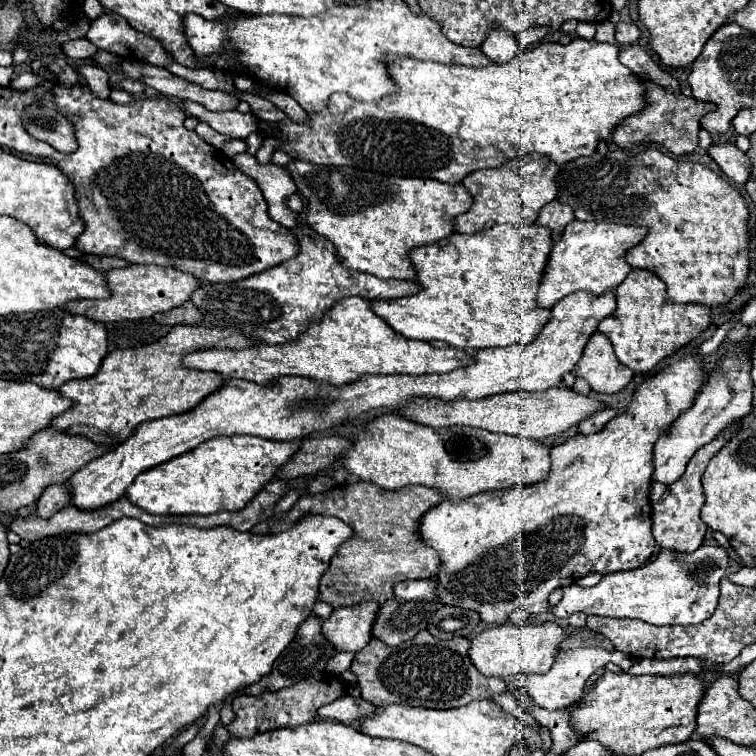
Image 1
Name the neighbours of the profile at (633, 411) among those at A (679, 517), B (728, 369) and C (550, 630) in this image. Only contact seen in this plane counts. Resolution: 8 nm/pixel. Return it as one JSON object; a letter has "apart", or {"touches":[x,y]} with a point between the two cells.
{"A":{"touches":[651,526]},"B":{"touches":[667,432]},"C":{"touches":[500,623]}}

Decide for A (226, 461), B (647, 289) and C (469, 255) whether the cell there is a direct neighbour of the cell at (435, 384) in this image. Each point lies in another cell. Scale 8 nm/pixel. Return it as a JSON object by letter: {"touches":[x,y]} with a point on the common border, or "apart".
{"A":{"touches":[206,441]},"B":{"touches":[613,312]},"C":{"touches":[518,343]}}

